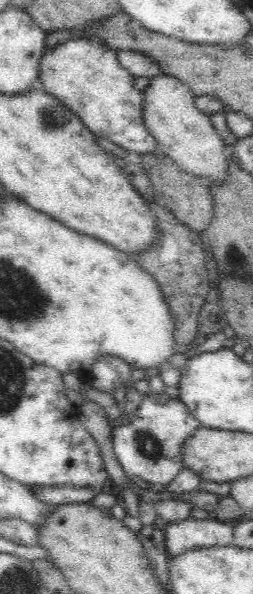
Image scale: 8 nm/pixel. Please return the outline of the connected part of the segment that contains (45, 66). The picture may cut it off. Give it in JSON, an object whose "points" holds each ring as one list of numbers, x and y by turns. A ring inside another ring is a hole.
{"points":[[72,38,59,43,55,48,43,51,40,65,41,89,56,96,72,110,97,138,108,139,139,158,144,154,160,152,155,137,147,130,143,120,143,92,134,88,135,77,120,66,117,50,93,39]]}

